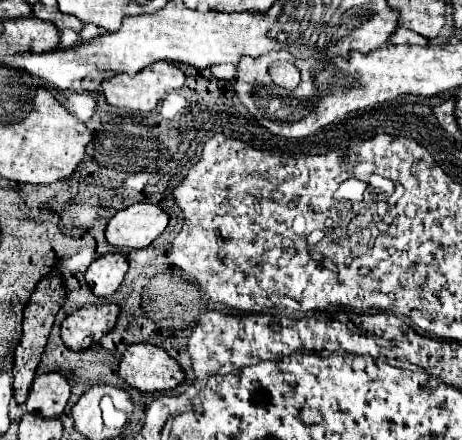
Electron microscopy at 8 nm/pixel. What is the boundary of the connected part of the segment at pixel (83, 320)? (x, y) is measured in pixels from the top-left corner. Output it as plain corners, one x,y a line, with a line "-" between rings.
85,304
79,310
71,312
61,324
61,338
69,350
81,350
83,340
91,338
99,342
113,326
119,316
117,304

